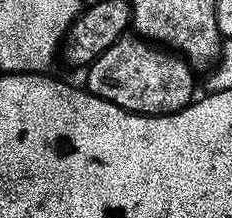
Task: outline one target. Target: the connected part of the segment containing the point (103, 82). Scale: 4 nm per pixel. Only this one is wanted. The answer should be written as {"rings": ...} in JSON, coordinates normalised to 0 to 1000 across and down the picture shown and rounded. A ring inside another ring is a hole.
{"rings":[[[586,156],[517,165],[379,298],[362,399],[401,440],[603,532],[733,532],[832,472],[836,317],[776,248],[724,234]]]}

